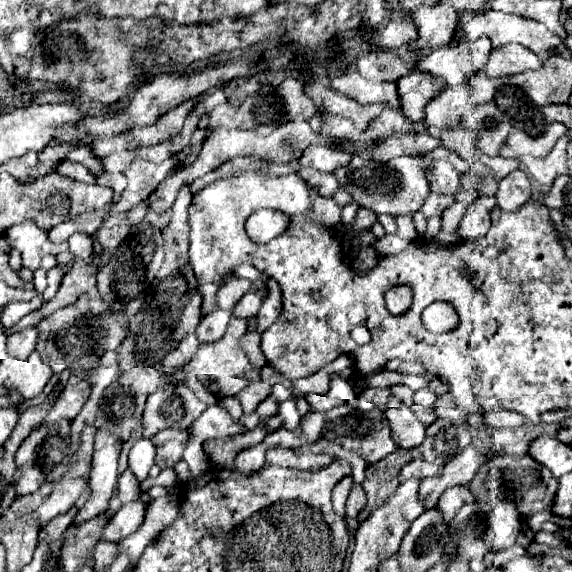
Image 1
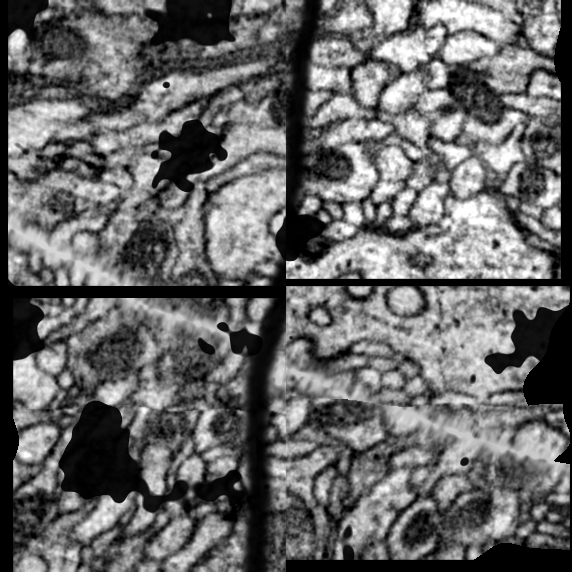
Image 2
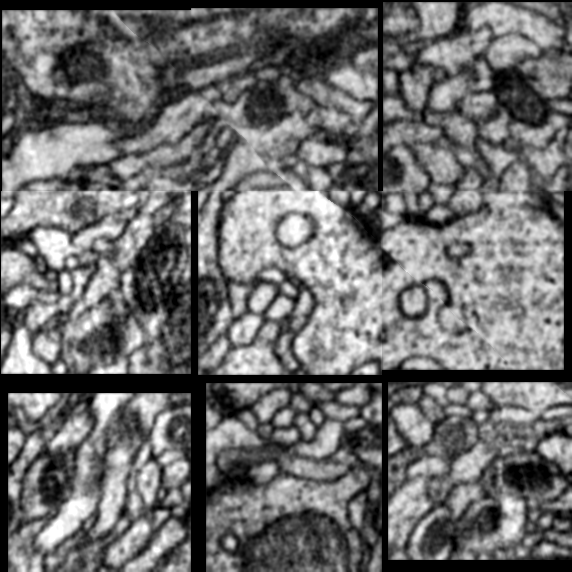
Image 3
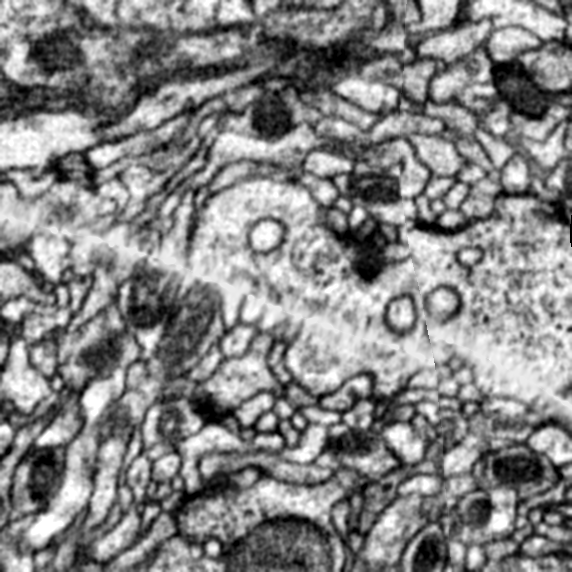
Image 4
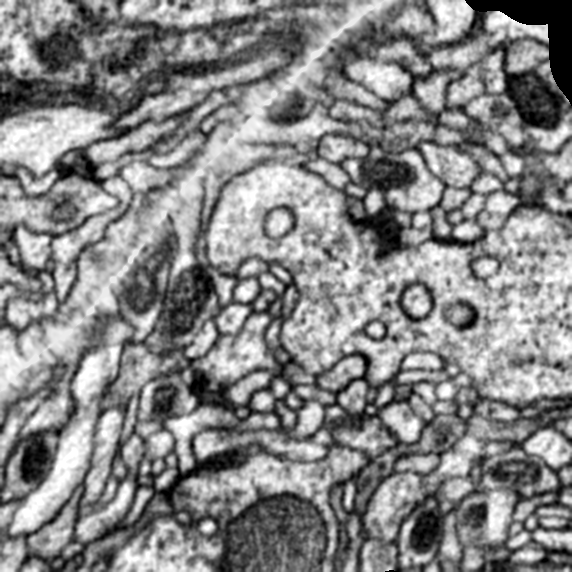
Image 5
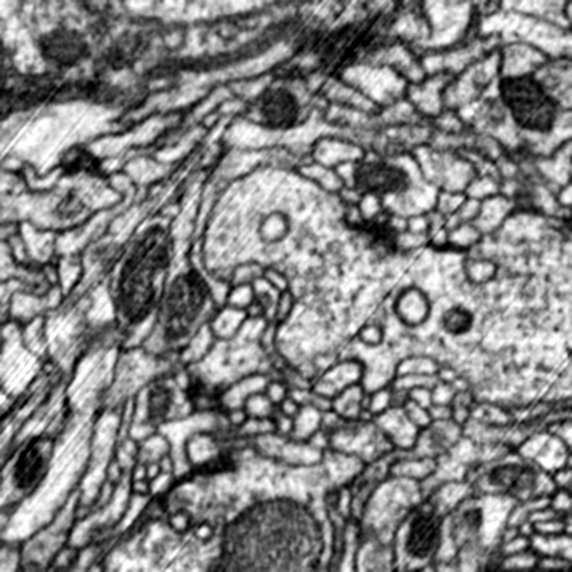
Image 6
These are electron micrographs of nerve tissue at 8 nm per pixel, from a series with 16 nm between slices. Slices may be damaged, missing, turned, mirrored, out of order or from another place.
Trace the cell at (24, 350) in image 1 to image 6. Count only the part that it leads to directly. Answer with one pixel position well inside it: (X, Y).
(34, 334)

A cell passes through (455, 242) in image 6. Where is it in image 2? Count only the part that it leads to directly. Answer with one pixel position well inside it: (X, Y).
(398, 226)

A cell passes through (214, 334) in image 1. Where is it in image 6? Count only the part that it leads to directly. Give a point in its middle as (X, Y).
(227, 322)

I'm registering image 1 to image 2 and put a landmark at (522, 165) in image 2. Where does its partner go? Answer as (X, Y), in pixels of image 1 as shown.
(565, 177)

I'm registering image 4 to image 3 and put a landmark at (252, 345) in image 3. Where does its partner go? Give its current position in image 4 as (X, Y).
(243, 358)

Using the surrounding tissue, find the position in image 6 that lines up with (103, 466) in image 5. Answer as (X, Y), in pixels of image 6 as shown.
(98, 471)

